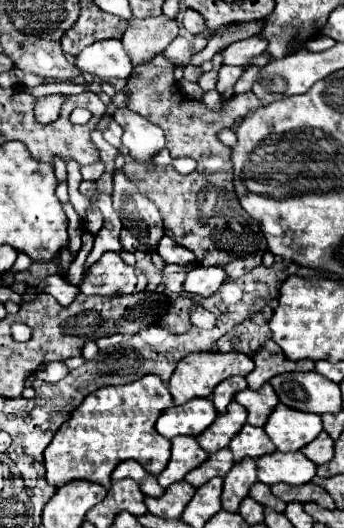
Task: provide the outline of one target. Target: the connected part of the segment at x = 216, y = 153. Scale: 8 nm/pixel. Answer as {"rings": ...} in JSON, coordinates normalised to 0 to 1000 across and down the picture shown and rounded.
{"rings":[[[453,104],[436,119],[395,127],[372,150],[366,169],[378,172],[372,203],[477,244],[494,294],[558,297],[576,305],[576,320],[552,331],[523,331],[506,316],[419,320],[413,309],[372,309],[355,316],[360,331],[395,347],[413,369],[453,384],[471,403],[483,445],[529,468],[552,472],[570,483],[576,502],[645,506],[674,528],[727,517],[762,498],[762,483],[773,479],[773,449],[762,445],[750,422],[721,411],[686,377],[669,278],[645,275],[628,256],[640,244],[674,241],[727,210],[750,206],[762,199],[756,188],[744,188],[733,172],[680,180],[651,199],[651,210],[622,214],[599,206],[587,191],[529,184],[506,153],[506,123],[488,119],[477,104]]]}

